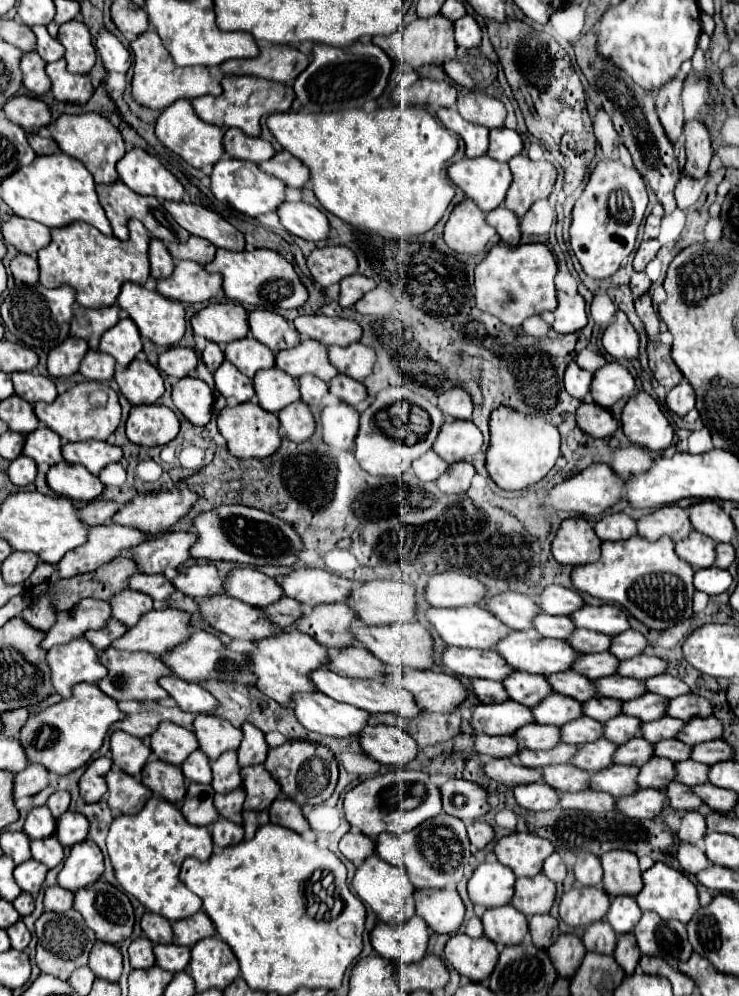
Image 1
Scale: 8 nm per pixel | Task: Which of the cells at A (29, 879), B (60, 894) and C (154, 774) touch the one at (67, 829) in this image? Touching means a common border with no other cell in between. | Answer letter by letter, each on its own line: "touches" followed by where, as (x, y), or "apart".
A: apart
B: apart
C: apart

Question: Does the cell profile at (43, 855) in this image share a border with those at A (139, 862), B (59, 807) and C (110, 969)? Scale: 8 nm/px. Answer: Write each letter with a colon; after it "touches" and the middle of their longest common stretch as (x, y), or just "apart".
A: apart
B: apart
C: apart

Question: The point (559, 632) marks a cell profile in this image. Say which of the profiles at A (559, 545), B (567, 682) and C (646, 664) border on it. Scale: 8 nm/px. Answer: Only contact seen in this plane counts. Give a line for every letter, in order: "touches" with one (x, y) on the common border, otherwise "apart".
A: apart
B: apart
C: apart

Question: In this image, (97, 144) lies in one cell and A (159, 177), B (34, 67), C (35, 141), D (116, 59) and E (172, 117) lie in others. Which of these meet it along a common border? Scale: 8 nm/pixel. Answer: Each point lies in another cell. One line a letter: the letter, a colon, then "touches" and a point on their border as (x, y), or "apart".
A: touches (116, 168)
B: apart
C: touches (56, 143)
D: apart
E: apart

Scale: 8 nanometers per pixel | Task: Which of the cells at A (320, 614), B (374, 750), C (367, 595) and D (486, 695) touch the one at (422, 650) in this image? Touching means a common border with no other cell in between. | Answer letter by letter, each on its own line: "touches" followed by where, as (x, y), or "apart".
A: touches (351, 631)
B: apart
C: touches (376, 625)
D: apart

